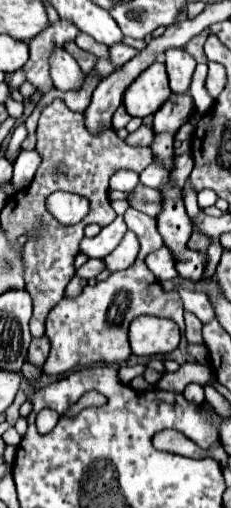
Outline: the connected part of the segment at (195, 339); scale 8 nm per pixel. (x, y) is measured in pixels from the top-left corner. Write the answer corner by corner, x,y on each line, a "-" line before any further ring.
188,311
184,313
184,319
186,319
186,339
188,339
188,343
202,345
204,337
202,337
202,323
200,323
200,319
196,319
196,315
192,315

